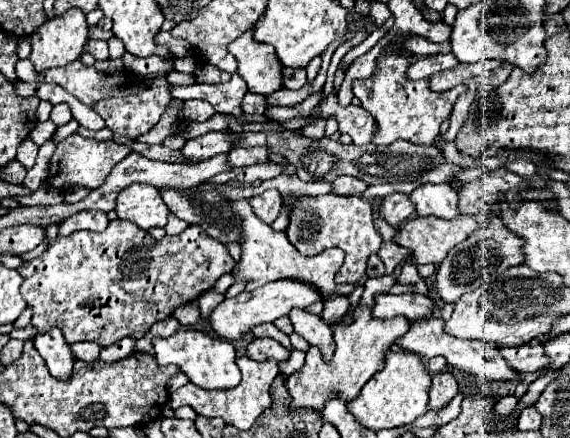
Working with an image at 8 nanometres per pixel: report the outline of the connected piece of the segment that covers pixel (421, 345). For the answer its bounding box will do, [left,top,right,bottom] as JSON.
[397,317,521,381]

